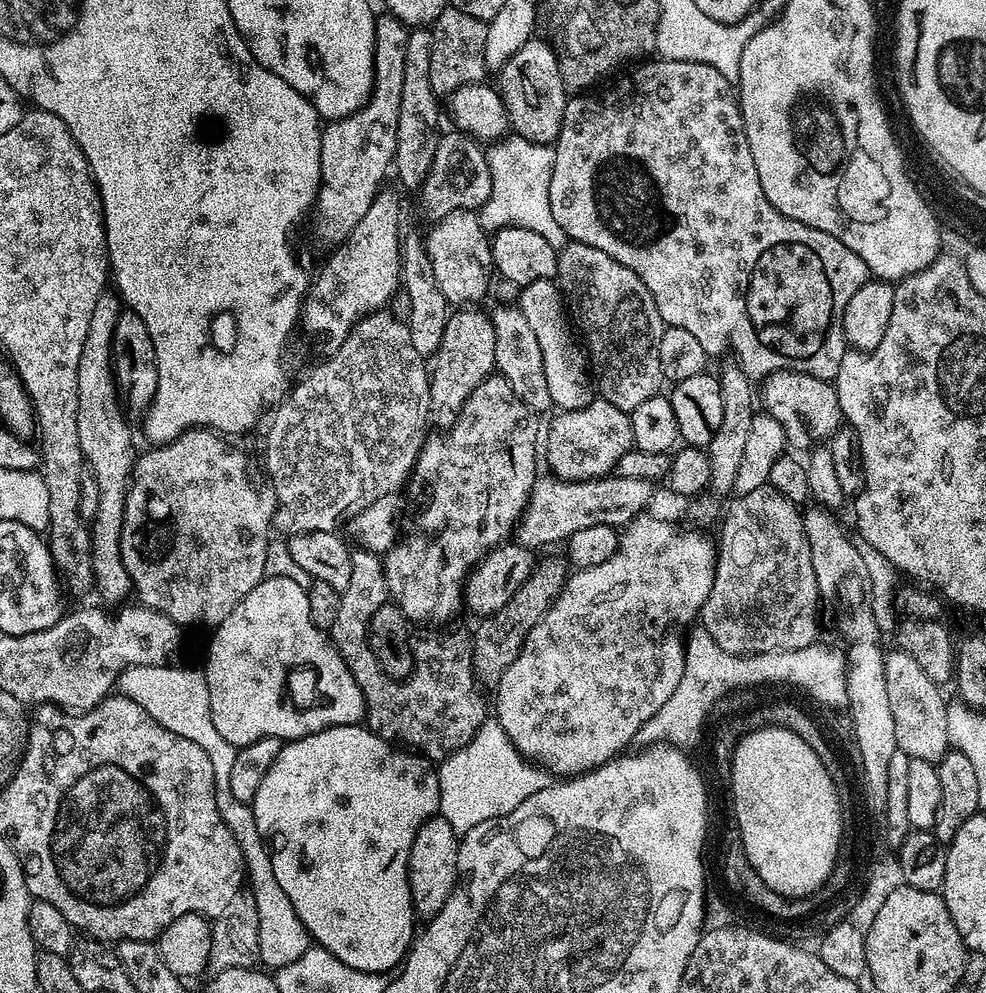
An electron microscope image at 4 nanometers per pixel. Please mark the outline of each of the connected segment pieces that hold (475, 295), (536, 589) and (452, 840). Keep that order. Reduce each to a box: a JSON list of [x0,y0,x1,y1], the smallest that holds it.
[[424,211,494,305],[472,560,568,684],[408,814,461,918]]

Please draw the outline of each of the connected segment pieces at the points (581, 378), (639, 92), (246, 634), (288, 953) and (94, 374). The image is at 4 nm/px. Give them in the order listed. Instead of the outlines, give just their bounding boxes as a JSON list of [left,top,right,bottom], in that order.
[[518,280,594,412],[548,58,862,381],[202,576,366,746],[216,776,312,970],[78,290,138,606]]

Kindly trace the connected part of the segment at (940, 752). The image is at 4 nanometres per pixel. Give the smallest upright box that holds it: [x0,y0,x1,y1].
[884,650,949,764]

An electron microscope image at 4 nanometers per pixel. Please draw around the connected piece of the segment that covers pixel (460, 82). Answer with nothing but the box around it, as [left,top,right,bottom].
[430,6,488,94]

